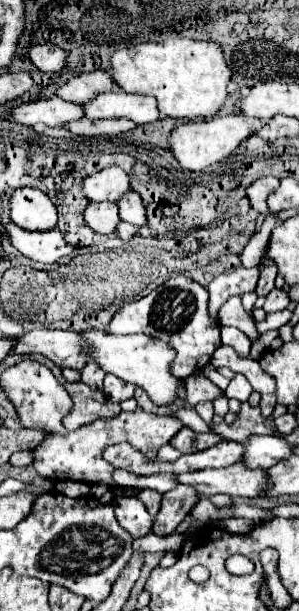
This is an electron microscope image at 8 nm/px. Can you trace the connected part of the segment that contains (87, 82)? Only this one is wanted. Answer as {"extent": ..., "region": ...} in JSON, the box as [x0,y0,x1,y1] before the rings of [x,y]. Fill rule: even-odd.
{"extent":[56,71,118,103],"region":[[[92,71],[92,73],[80,73],[72,77],[68,83],[56,89],[56,97],[68,101],[68,103],[86,103],[94,99],[98,93],[118,89],[110,75],[106,71]]]}

